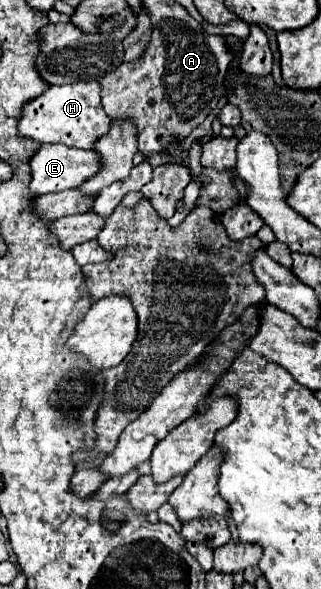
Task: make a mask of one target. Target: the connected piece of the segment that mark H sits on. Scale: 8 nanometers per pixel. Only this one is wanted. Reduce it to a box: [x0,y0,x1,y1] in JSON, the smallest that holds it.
[18,80,110,150]

